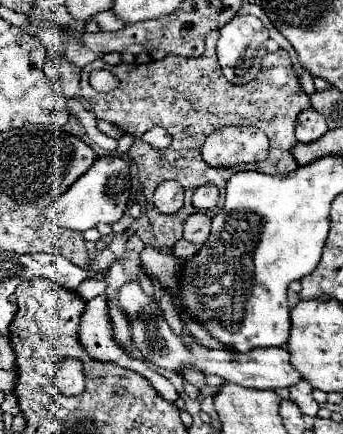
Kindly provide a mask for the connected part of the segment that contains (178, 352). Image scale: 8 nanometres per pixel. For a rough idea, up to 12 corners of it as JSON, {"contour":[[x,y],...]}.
{"contour":[[140,284],[120,288],[138,350],[168,370],[196,368],[244,388],[302,380],[286,348],[248,354],[178,338]]}

